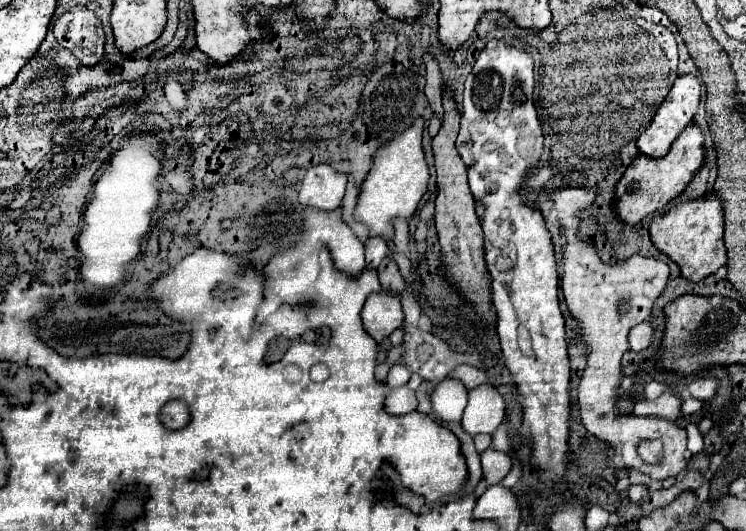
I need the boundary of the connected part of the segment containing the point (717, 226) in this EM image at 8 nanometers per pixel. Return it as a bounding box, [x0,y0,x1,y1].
[649,193,727,281]

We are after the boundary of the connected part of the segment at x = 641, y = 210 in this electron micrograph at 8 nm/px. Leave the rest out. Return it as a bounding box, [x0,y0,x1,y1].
[615,123,705,225]

